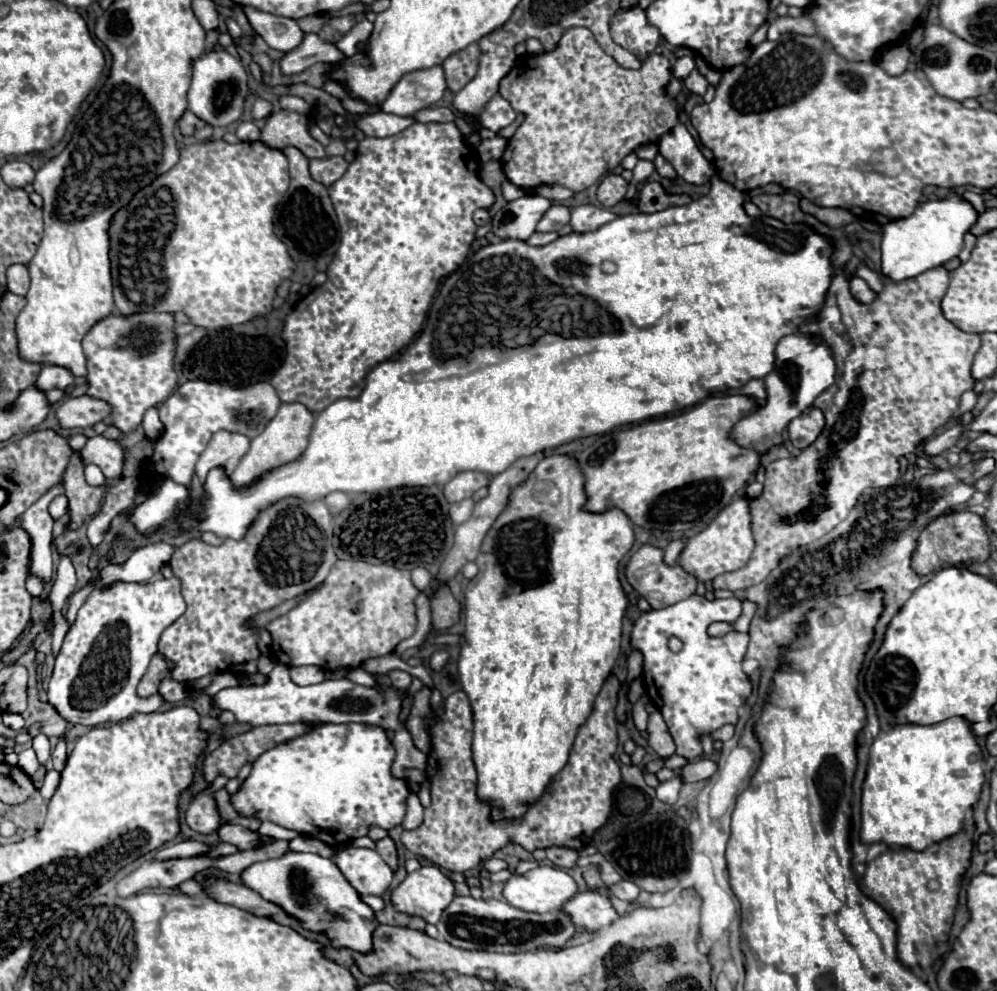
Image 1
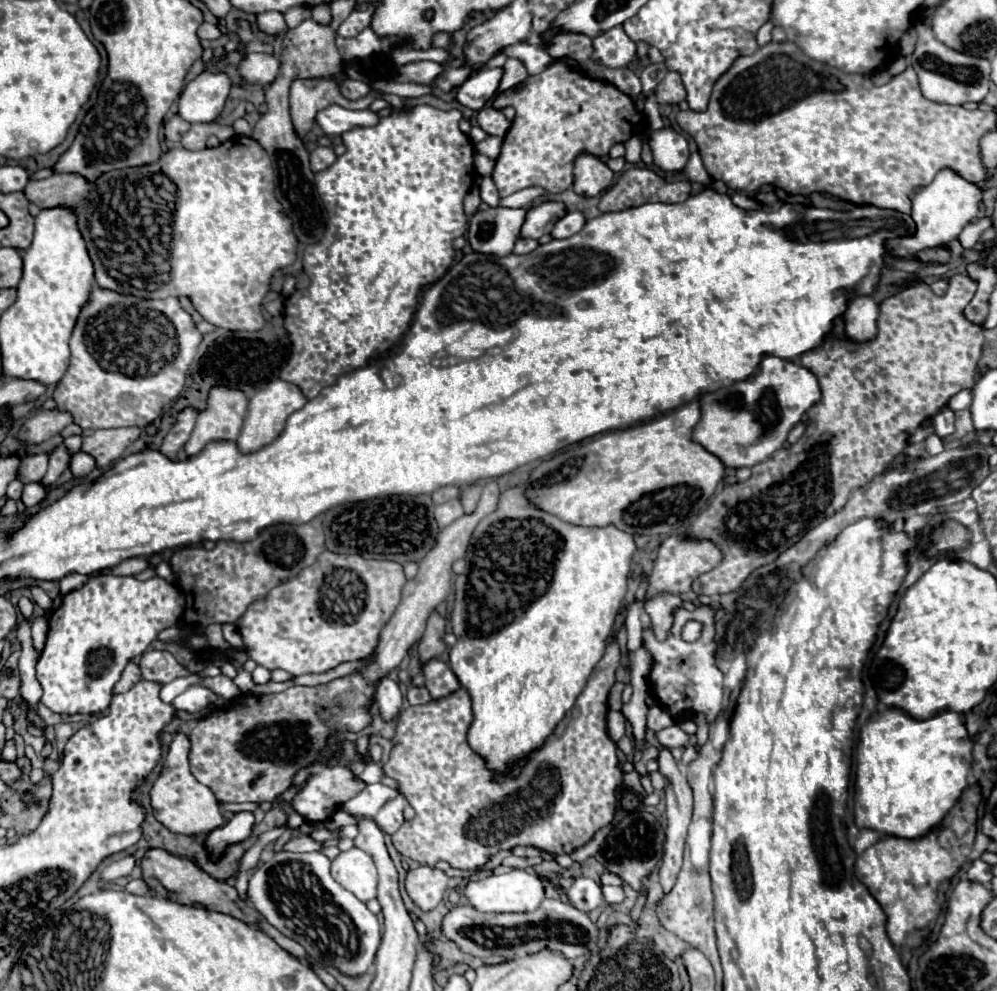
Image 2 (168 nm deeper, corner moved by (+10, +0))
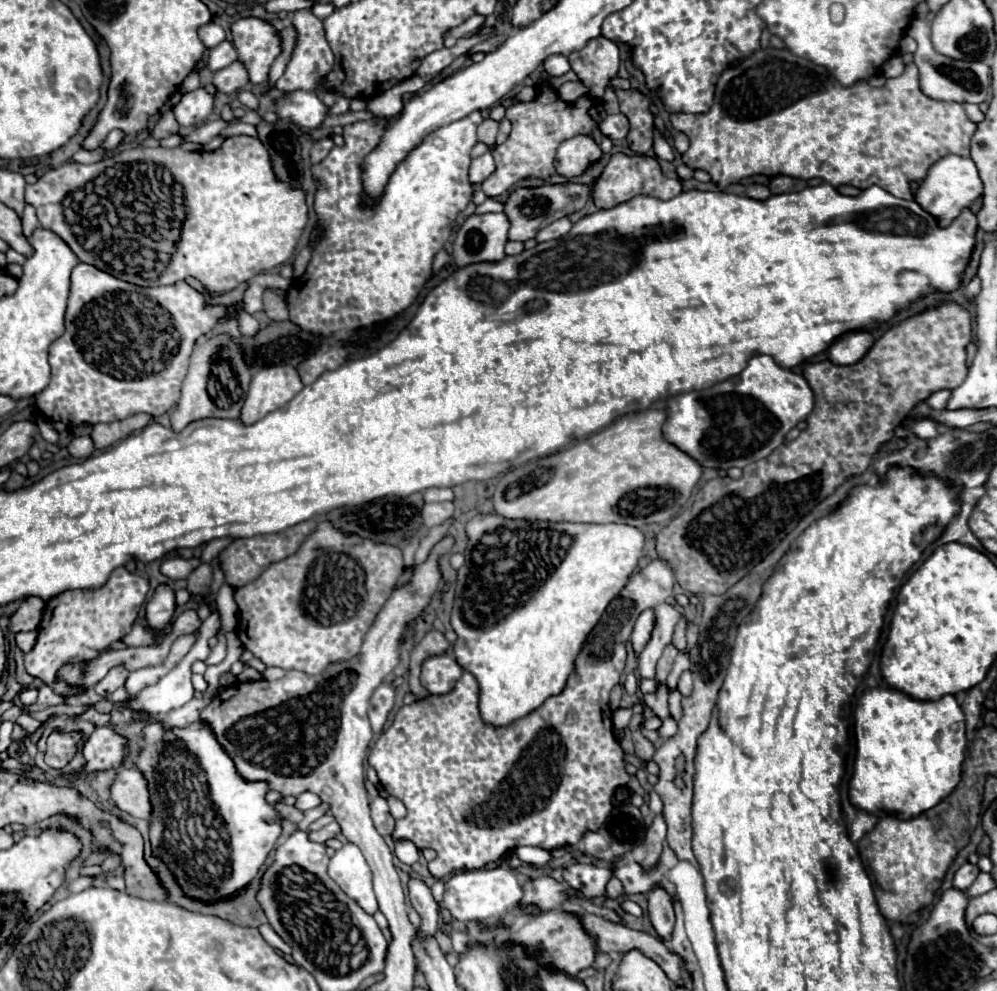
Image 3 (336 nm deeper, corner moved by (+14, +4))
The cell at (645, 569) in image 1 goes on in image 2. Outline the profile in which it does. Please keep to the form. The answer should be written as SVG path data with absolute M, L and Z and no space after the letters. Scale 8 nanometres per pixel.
M660 592L646 600L646 612L652 618L654 634L660 640L666 638L666 632L670 630L670 624L672 624L672 612L674 608L680 608L680 606L682 606L682 598L670 592Z

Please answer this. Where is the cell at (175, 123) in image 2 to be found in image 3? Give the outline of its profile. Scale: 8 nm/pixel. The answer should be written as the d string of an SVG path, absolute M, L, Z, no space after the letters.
M166 110L166 112L162 112L158 124L154 126L152 136L154 136L156 140L160 140L160 138L166 138L166 136L170 136L170 134L176 134L178 130L180 130L180 126L178 126L178 122L174 120L172 110Z

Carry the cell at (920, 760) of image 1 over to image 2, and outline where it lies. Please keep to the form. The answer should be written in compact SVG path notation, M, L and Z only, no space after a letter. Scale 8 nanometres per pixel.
M896 708L874 714L860 730L856 752L856 826L908 840L922 838L942 822L968 786L966 778L972 768L972 742L966 726L960 714L950 710L928 720L910 718Z

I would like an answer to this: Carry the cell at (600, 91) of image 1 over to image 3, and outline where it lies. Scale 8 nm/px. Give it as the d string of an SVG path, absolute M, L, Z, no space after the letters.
M542 86L538 96L532 102L520 102L506 110L506 118L512 122L512 132L504 144L490 146L490 152L496 162L496 170L490 178L482 182L482 190L486 196L498 196L512 188L522 178L548 178L556 174L554 168L554 156L556 148L562 140L568 140L570 136L578 134L590 134L594 128L594 120L588 116L588 108L594 102L588 96L582 96L574 102L574 106L568 106L558 98L558 94Z

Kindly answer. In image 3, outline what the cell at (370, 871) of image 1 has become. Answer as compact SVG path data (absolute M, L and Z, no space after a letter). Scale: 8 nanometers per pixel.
M348 842L336 850L336 854L330 858L328 874L352 900L358 902L366 914L374 914L378 910L372 890L372 872L358 846Z

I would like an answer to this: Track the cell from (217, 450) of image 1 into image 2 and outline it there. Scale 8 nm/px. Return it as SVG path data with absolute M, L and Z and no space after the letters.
M218 386L210 390L208 406L200 412L198 424L186 442L186 456L196 456L210 442L234 442L242 430L248 400L244 392Z

